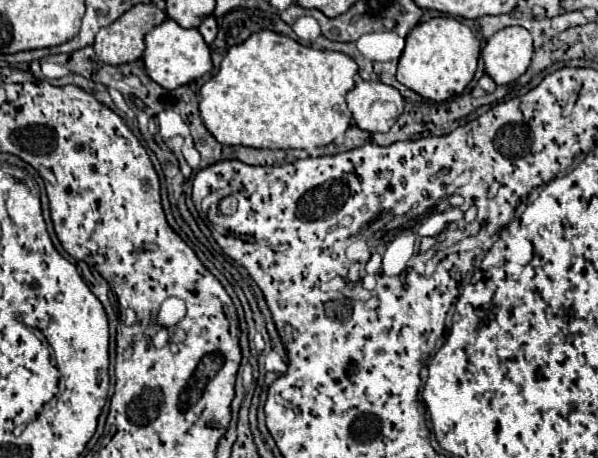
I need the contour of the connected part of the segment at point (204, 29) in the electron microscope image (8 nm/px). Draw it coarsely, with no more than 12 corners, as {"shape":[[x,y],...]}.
{"shape":[[213,16],[205,18],[199,32],[211,44],[217,36],[217,22]]}

